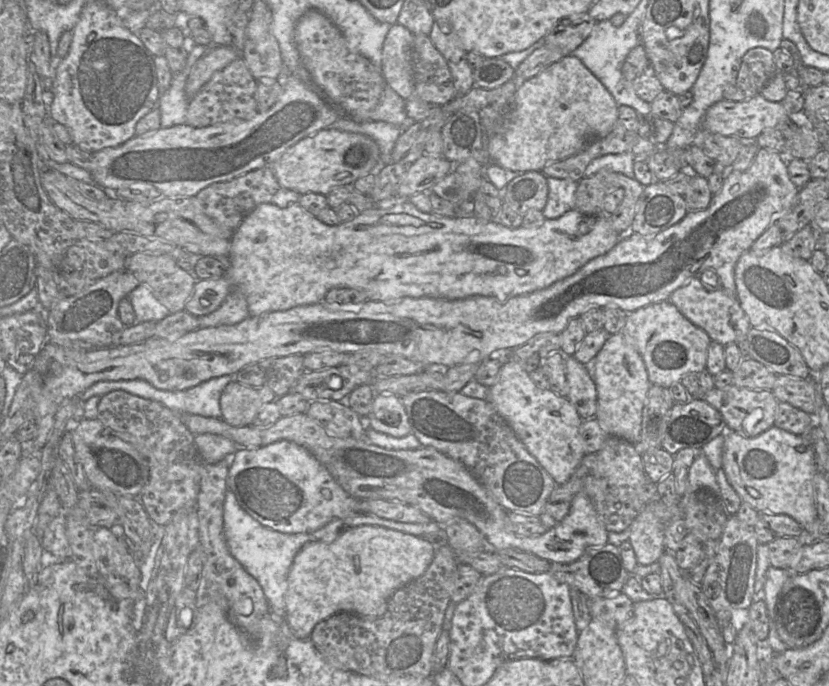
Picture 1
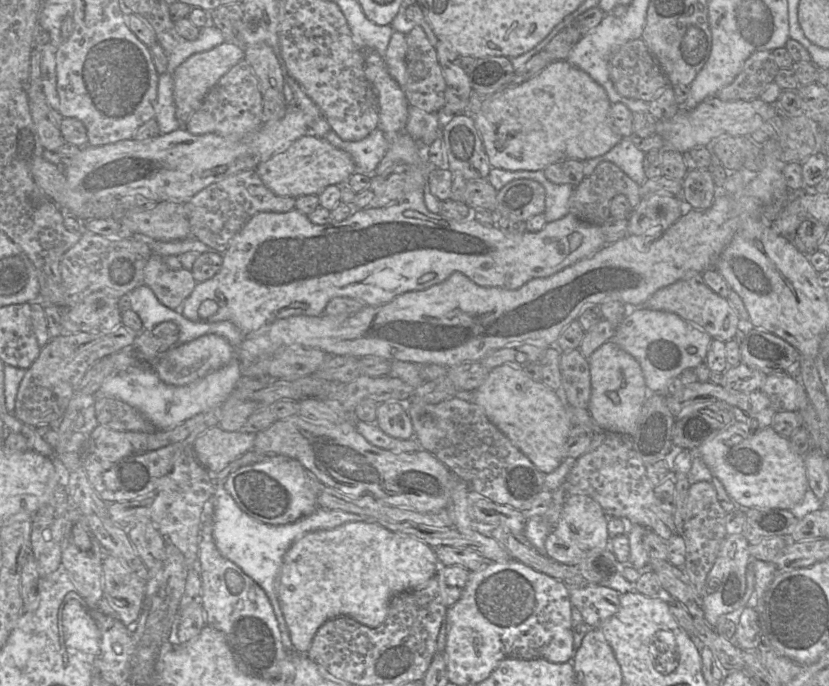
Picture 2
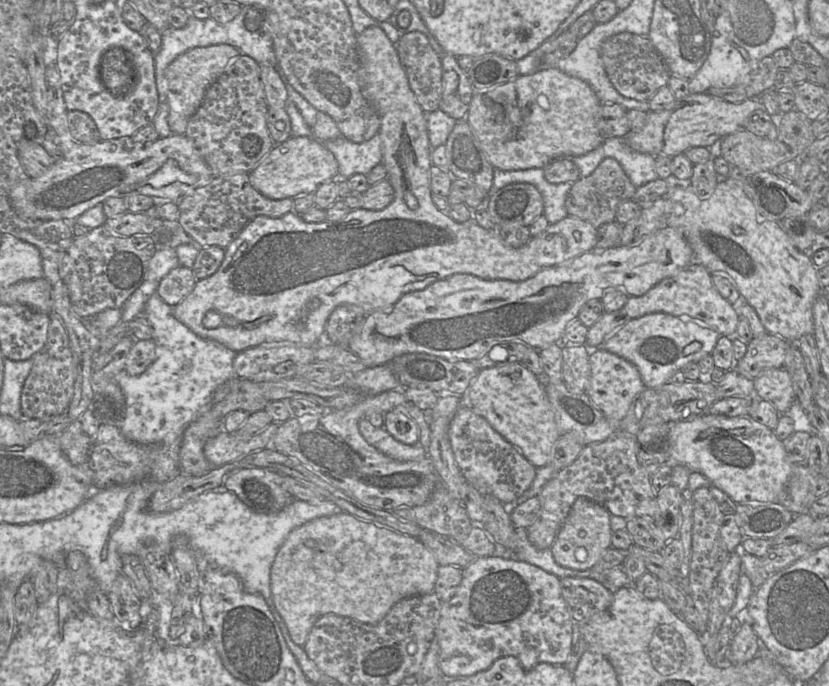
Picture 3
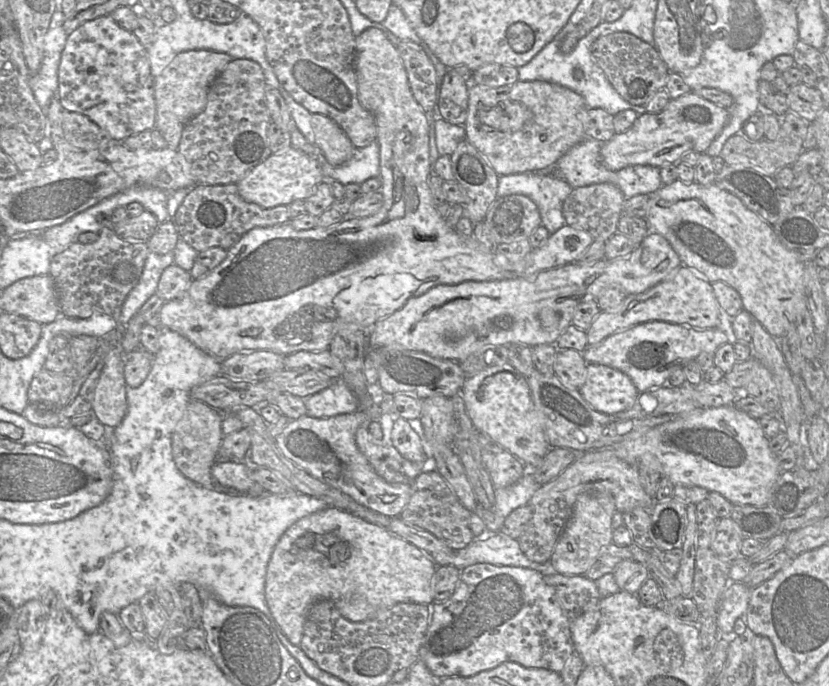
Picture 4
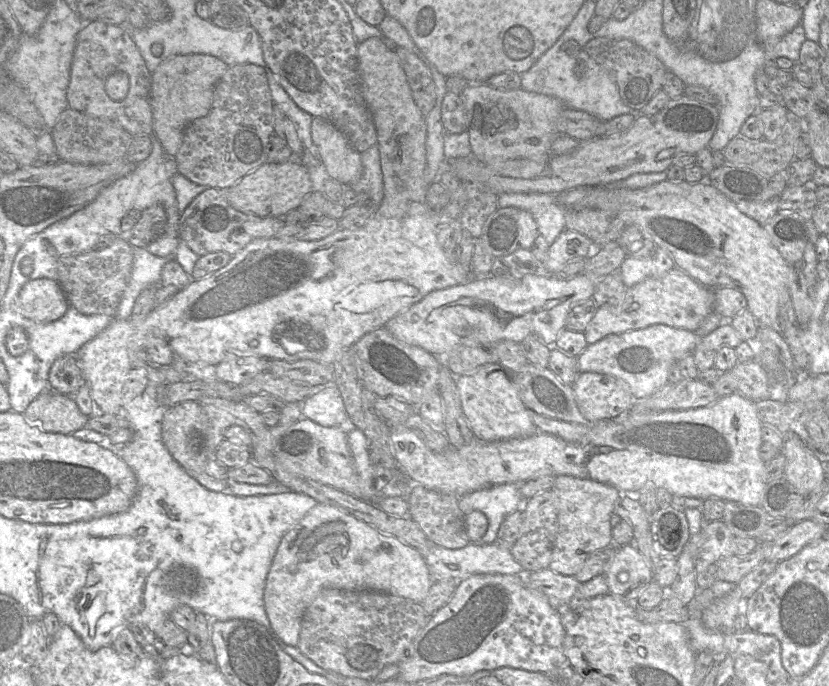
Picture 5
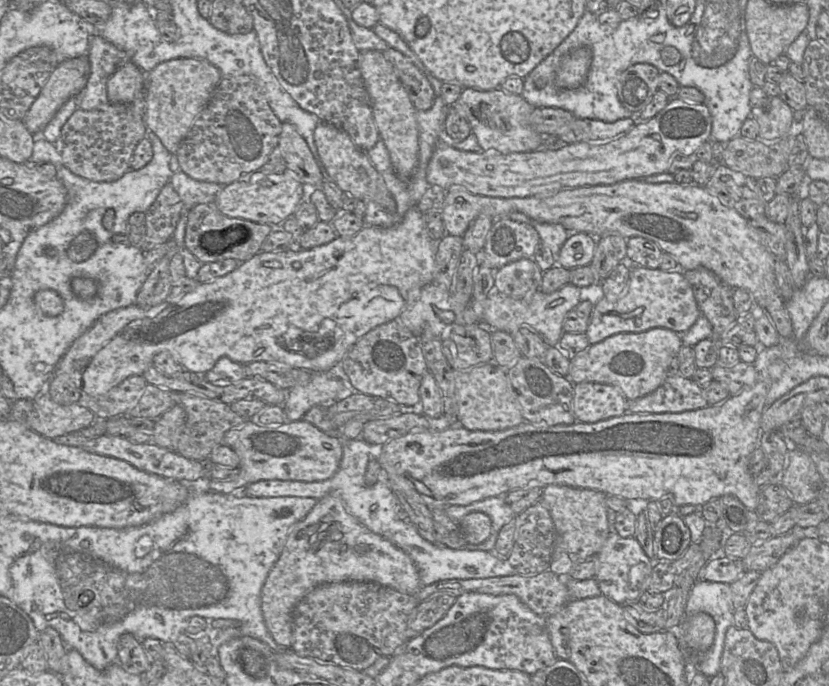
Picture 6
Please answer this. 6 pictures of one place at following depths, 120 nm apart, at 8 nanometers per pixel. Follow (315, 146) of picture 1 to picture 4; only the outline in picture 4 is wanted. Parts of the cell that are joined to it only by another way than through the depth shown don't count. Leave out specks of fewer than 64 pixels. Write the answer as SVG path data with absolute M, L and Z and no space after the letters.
M294 147L272 153L237 182L239 195L245 201L255 203L263 208L290 205L297 200L305 201L324 181L321 160L324 159L313 157Z

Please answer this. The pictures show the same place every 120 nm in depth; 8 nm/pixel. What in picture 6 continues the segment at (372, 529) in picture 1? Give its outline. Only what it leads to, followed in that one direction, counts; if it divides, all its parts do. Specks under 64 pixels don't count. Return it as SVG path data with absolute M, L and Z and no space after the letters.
M335 494L319 499L307 516L289 532L284 548L269 572L261 591L263 619L276 643L291 649L293 613L297 604L313 589L335 582L375 582L401 593L415 595L422 587L418 569L410 556L384 537L362 525Z

